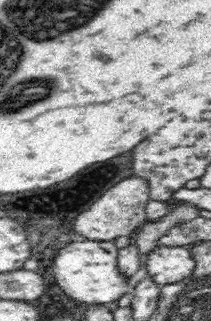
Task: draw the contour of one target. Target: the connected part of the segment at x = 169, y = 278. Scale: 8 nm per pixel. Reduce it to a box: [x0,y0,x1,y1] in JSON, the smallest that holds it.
[145,246,195,286]

